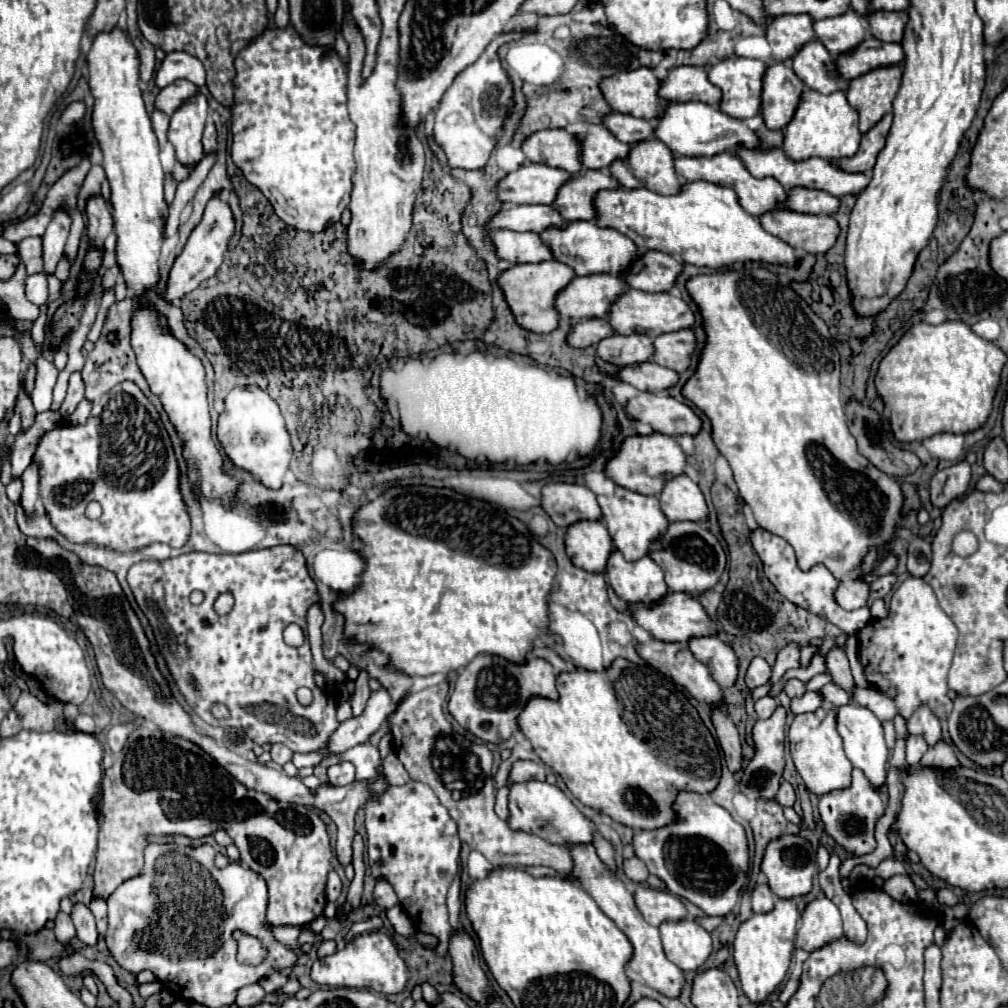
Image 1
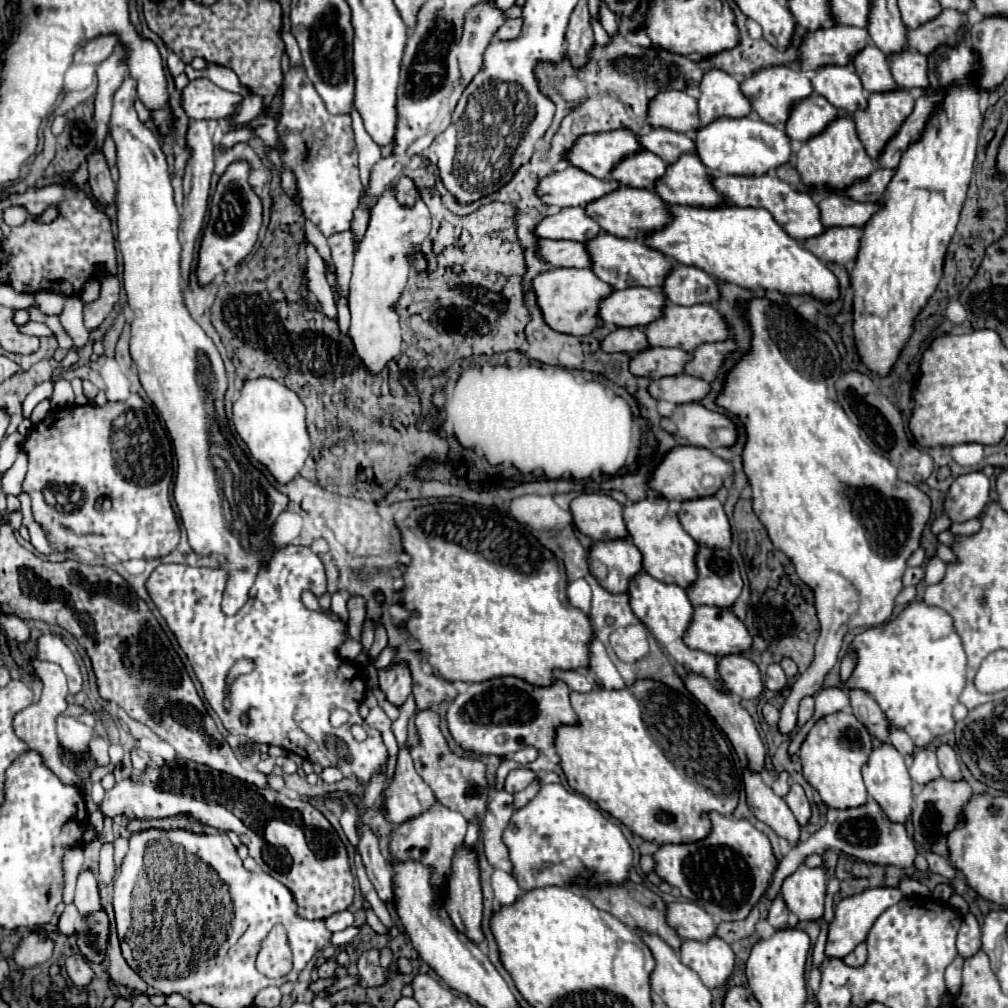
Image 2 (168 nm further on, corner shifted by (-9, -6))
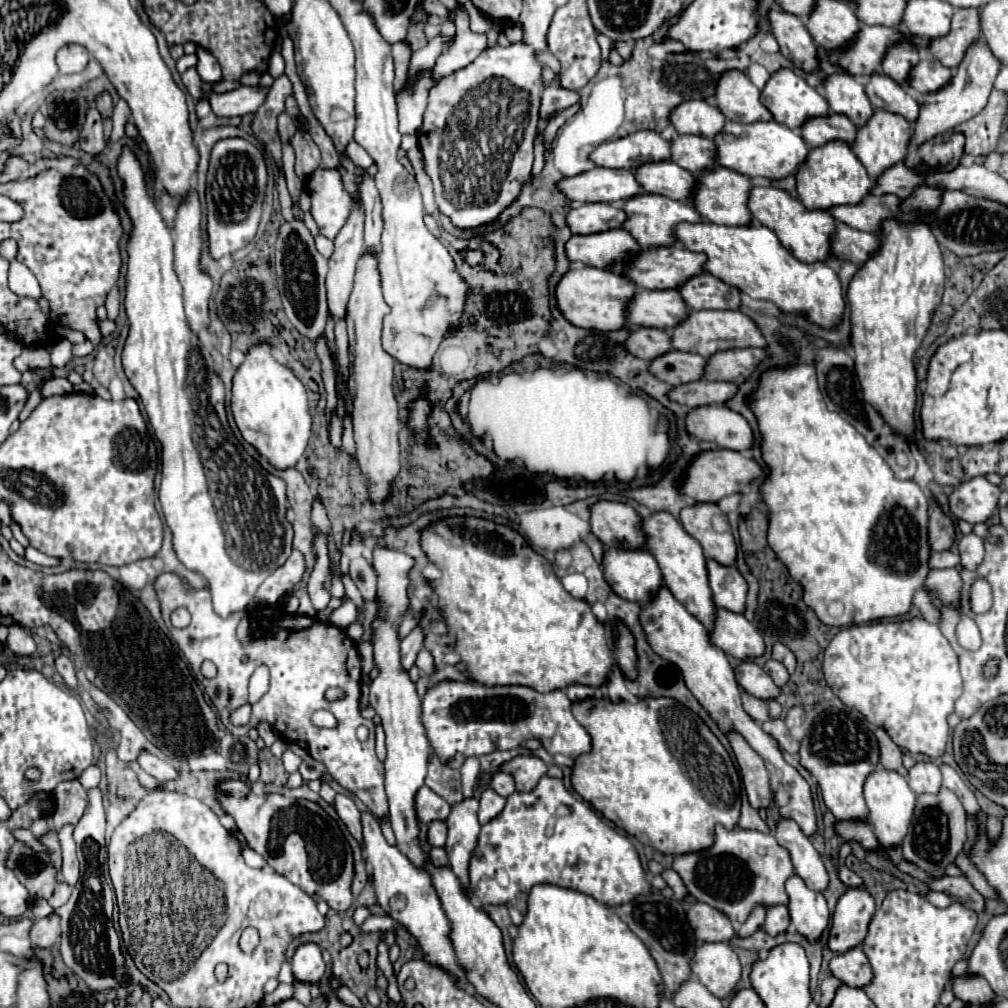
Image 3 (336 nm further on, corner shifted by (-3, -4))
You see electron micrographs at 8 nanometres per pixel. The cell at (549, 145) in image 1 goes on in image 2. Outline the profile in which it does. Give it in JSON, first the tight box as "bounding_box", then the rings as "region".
{"bounding_box":[566,129,642,179],"region":[[[628,129],[592,133],[592,135],[580,135],[574,141],[570,151],[566,153],[566,161],[602,179],[612,171],[612,167],[620,159],[640,149],[642,145],[638,143],[638,137]]]}

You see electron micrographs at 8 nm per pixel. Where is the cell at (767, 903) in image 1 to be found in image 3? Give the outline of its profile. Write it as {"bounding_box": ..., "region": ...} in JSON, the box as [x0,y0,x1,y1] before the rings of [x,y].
{"bounding_box":[764,905,790,935],"region":[[[774,905],[766,911],[766,923],[764,923],[764,931],[768,935],[778,935],[784,933],[790,925],[790,915],[788,915],[788,907],[786,905]]]}

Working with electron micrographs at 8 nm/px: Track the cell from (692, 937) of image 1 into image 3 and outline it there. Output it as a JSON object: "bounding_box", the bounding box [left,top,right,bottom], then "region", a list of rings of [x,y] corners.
{"bounding_box":[692,943,742,999],"region":[[[704,943],[692,957],[692,973],[710,993],[726,999],[740,981],[742,965],[728,943]]]}

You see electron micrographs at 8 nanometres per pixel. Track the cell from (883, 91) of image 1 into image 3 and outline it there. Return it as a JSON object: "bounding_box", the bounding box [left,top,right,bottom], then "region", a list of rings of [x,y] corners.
{"bounding_box":[852,111,910,183],"region":[[[874,111],[870,121],[862,129],[858,129],[852,151],[860,159],[860,163],[866,167],[872,183],[876,183],[882,171],[906,159],[908,145],[910,145],[910,123],[904,117],[888,113],[888,111]]]}

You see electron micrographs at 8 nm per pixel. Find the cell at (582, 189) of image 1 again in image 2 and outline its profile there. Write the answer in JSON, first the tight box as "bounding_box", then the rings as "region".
{"bounding_box":[584,185,670,239],"region":[[[620,185],[620,189],[614,189],[612,193],[606,193],[604,197],[588,203],[584,209],[586,209],[588,217],[598,221],[602,231],[616,235],[616,237],[630,237],[630,239],[644,237],[652,231],[658,231],[670,221],[668,203],[664,203],[654,191],[634,189],[634,187],[626,187],[626,185]]]}

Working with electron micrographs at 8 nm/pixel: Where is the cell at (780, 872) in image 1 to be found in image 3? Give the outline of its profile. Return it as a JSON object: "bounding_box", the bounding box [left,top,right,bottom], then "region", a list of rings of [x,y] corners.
{"bounding_box":[786,875,830,943],"region":[[[792,875],[786,881],[786,893],[790,897],[788,909],[790,909],[792,925],[810,943],[818,941],[822,933],[828,929],[828,921],[830,921],[830,911],[826,907],[824,895],[808,889],[798,875]]]}

